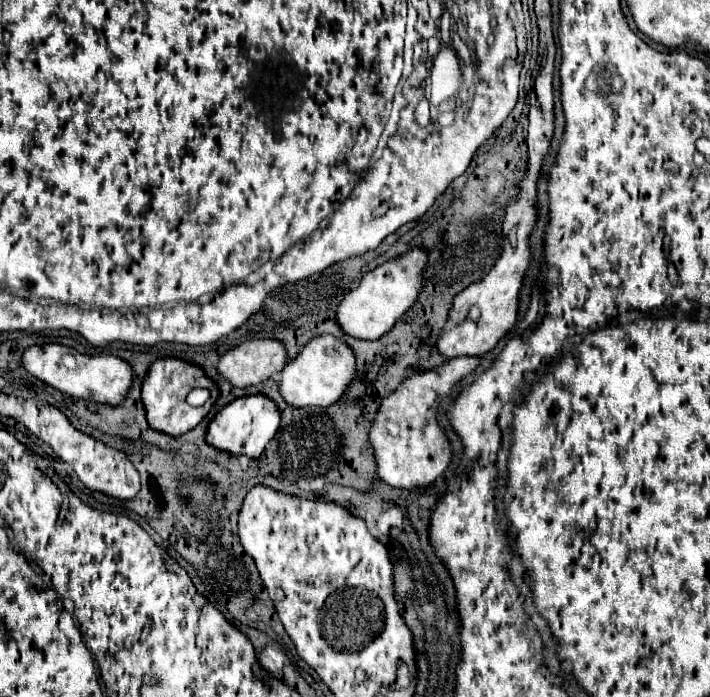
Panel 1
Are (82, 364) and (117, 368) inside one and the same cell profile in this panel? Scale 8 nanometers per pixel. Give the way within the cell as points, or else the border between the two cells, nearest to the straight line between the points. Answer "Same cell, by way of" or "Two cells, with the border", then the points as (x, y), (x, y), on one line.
Same cell, by way of (99, 365)

